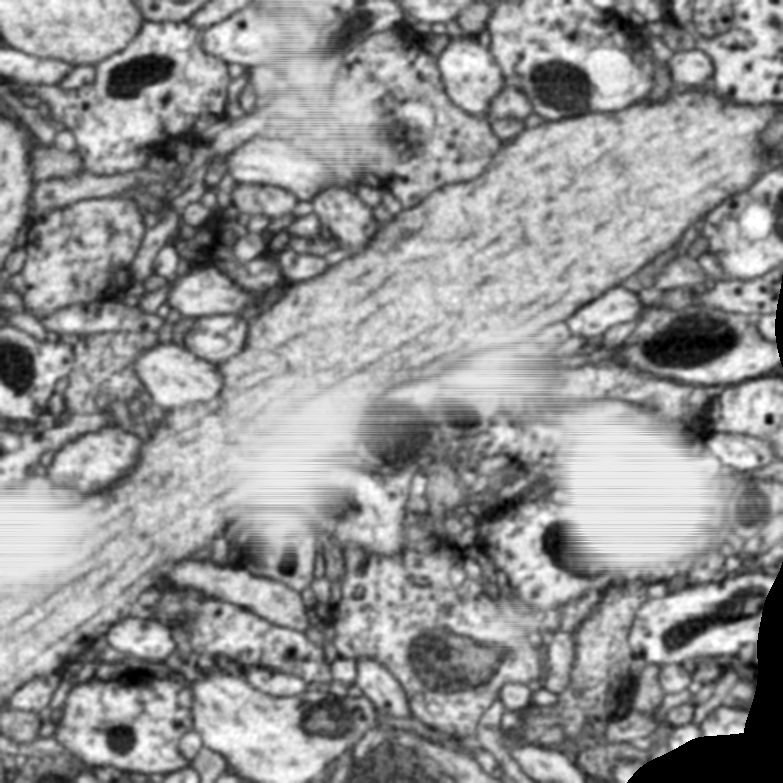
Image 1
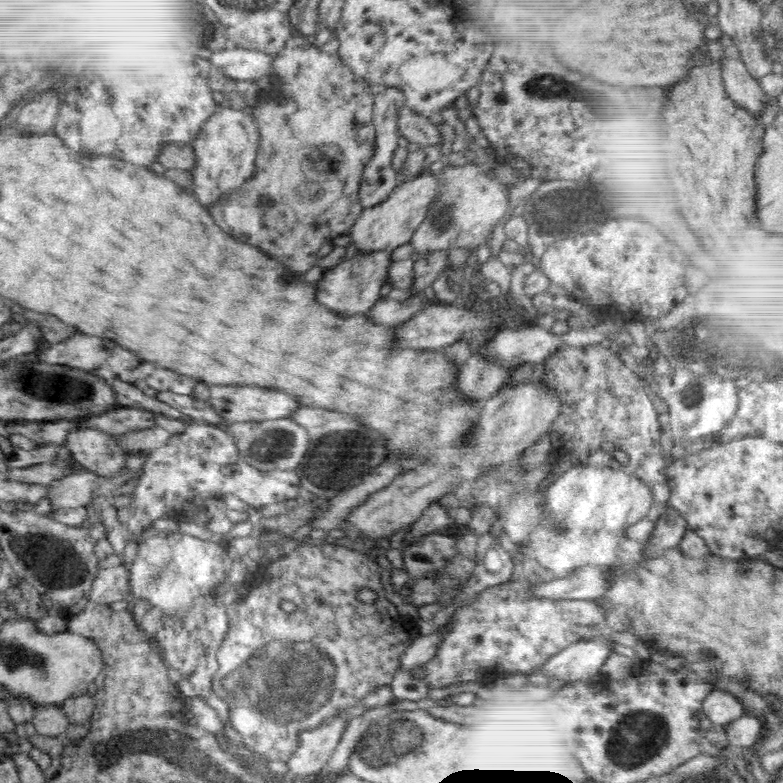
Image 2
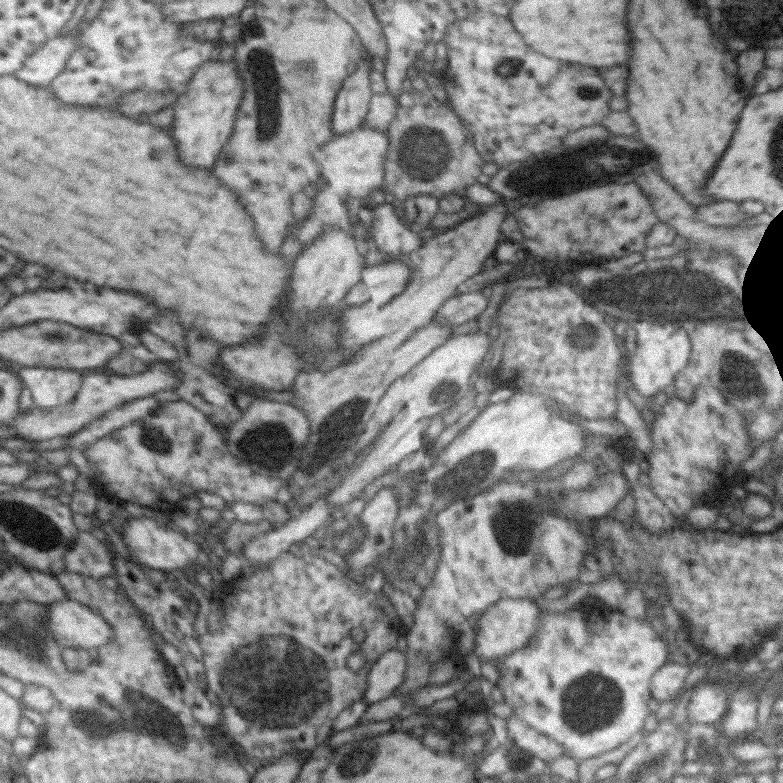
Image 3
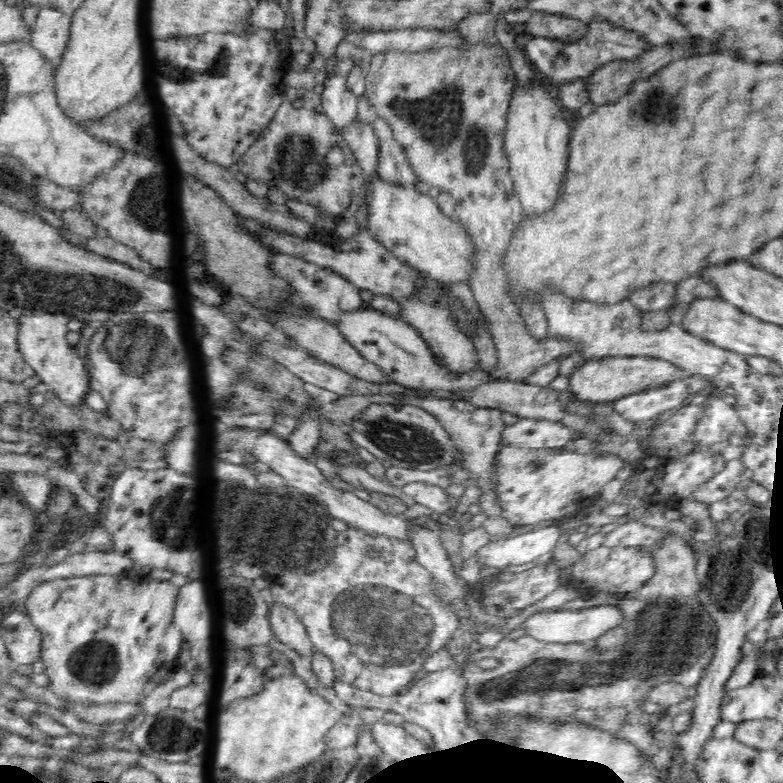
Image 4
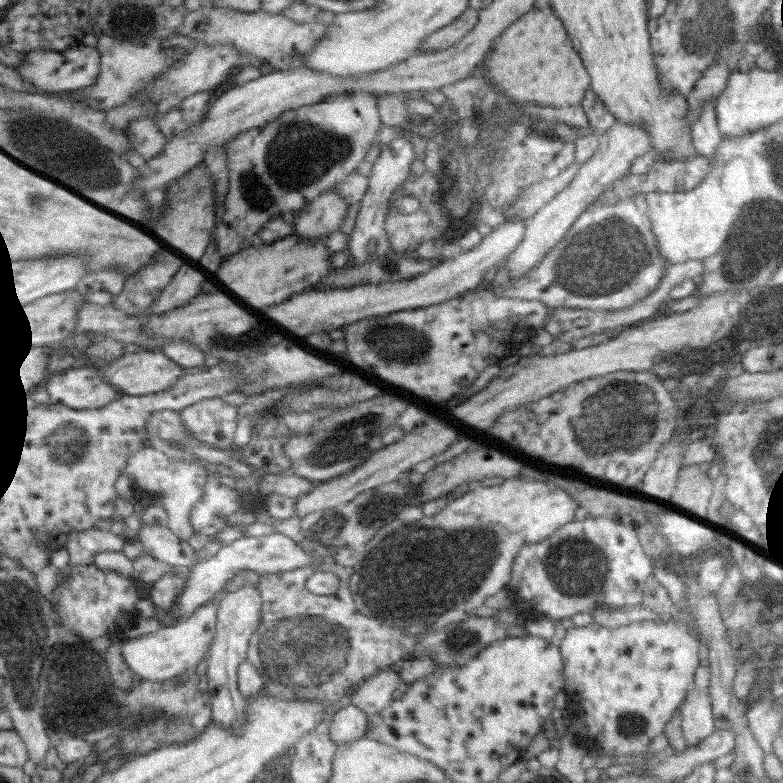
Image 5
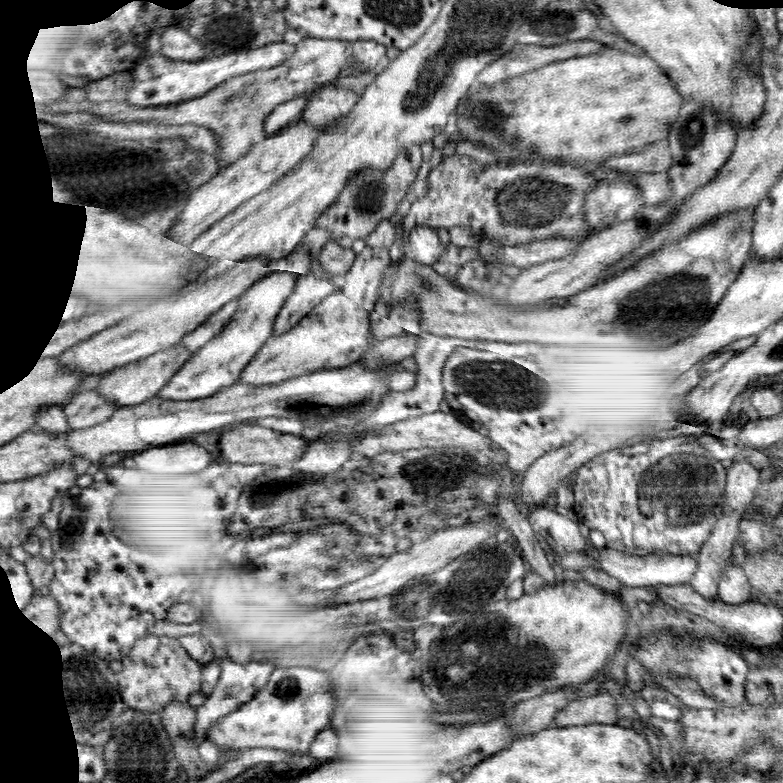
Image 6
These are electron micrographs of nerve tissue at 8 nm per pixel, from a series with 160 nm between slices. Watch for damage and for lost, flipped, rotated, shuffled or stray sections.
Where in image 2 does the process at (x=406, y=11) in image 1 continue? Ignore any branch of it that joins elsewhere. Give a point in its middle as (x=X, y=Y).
(x=241, y=64)

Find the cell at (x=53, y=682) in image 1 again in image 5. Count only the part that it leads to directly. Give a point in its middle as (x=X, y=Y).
(x=697, y=721)

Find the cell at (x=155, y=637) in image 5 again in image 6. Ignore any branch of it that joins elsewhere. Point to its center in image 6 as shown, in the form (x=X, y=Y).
(x=295, y=704)

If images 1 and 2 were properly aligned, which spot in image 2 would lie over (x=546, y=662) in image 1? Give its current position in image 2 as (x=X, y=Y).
(x=181, y=696)

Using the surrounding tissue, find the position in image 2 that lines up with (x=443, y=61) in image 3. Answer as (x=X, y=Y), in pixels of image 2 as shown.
(x=467, y=103)

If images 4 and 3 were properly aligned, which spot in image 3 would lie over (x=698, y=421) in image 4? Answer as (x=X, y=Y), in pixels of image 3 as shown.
(x=1, y=397)

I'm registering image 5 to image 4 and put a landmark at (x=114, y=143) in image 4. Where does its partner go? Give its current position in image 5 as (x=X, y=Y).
(x=661, y=205)

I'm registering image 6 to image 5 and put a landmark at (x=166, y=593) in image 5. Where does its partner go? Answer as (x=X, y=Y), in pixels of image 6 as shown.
(x=240, y=667)

